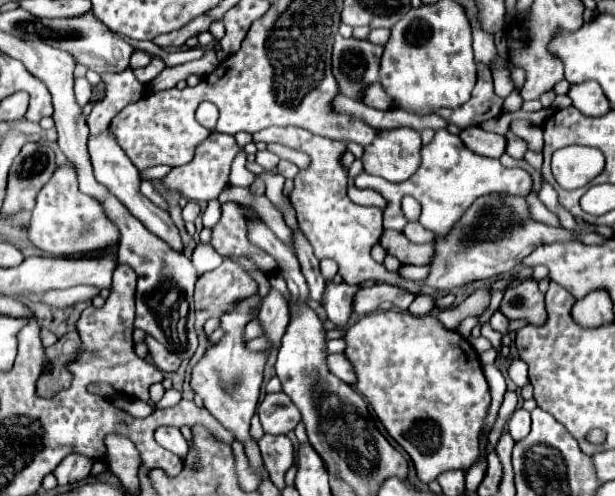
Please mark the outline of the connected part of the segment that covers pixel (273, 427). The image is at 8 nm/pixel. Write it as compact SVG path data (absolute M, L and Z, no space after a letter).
M284 392L266 394L266 398L258 404L258 416L264 432L268 434L288 434L300 422L300 412L294 402Z

